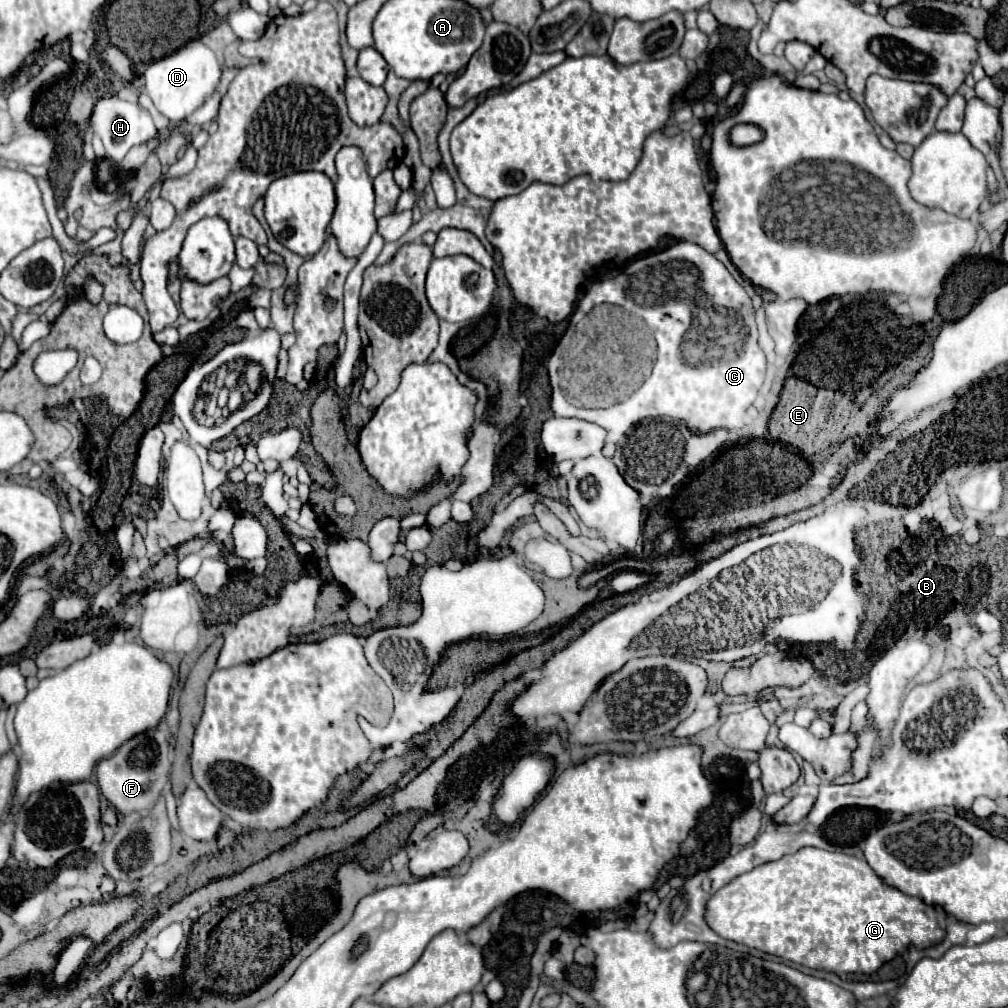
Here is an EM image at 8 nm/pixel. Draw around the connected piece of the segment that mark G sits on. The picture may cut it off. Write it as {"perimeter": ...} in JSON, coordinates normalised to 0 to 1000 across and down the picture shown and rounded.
{"perimeter":[[[796,840],[772,854],[756,856],[746,864],[732,868],[702,892],[698,912],[704,922],[718,932],[829,967],[867,965],[887,947],[901,941],[901,938],[917,941],[933,936],[938,924],[938,906],[935,902],[921,900],[911,890],[881,880],[867,868],[857,852],[812,840]]]}

